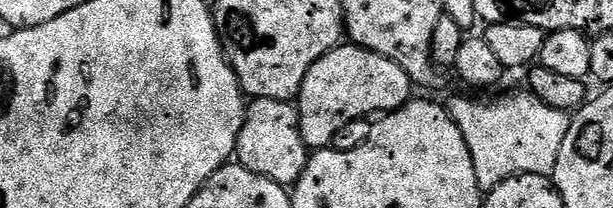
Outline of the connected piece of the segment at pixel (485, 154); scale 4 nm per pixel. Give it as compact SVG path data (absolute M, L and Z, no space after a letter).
M530 92L507 94L504 98L495 98L492 102L482 102L479 98L455 98L449 102L449 109L457 128L465 136L469 156L473 156L473 168L477 172L479 189L490 192L518 174L541 174L551 176L555 173L557 152L565 144L565 132L569 132L572 115L565 110L549 108L541 99Z

